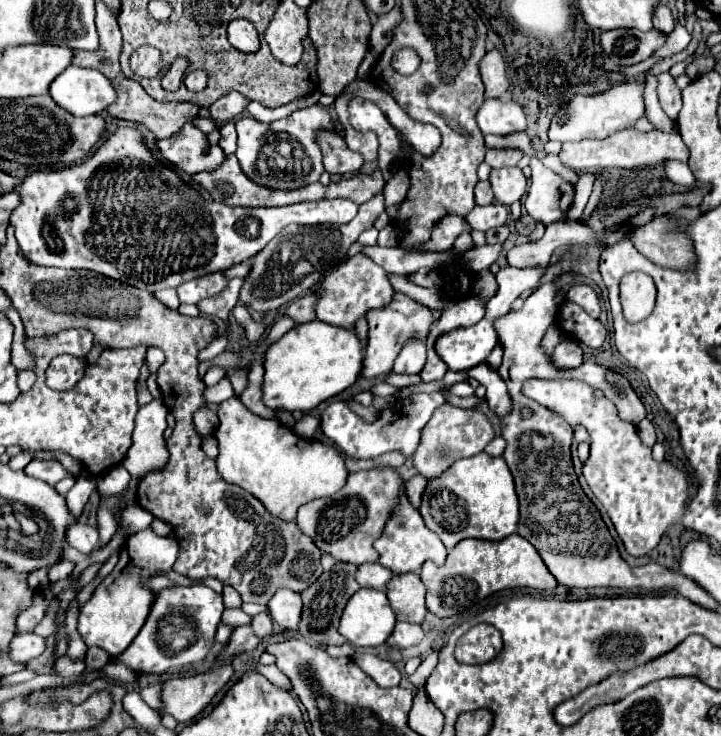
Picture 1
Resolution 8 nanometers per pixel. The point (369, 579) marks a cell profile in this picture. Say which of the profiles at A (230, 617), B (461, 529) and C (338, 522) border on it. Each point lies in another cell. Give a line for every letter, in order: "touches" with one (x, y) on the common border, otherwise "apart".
A: apart
B: apart
C: touches (367, 562)

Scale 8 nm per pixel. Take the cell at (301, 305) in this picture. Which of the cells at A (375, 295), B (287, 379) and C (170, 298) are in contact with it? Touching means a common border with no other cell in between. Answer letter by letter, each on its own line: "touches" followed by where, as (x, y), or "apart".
A: touches (314, 304)
B: touches (304, 322)
C: apart

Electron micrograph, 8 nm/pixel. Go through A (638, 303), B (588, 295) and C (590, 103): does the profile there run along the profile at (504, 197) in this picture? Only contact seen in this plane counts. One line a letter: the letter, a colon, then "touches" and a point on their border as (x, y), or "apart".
A: apart
B: apart
C: apart

